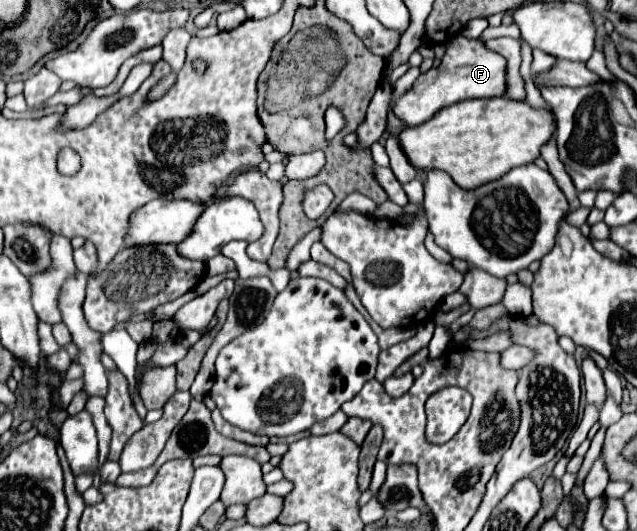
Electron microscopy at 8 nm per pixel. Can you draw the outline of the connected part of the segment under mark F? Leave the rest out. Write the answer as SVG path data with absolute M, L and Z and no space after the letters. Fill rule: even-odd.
M457 35L447 43L447 53L437 69L423 73L413 89L395 101L395 115L403 119L407 125L415 127L429 121L433 115L441 111L441 107L449 107L463 99L477 97L499 97L505 93L505 59L491 49L485 49L481 39L467 39Z

